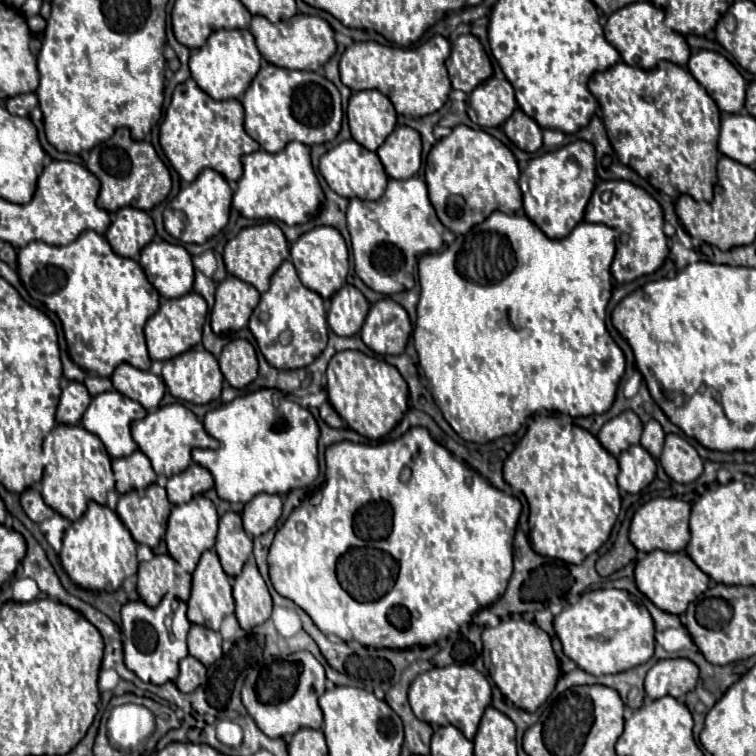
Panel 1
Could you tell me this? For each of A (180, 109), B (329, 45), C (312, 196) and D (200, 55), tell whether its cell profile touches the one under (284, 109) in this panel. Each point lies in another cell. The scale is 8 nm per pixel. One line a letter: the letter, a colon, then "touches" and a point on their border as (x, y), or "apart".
A: touches (244, 125)
B: touches (290, 69)
C: touches (285, 146)
D: touches (252, 79)

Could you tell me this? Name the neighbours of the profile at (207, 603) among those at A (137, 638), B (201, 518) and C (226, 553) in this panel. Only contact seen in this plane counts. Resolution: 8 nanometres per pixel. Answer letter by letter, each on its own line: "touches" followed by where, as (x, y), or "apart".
A: touches (187, 613)
B: touches (200, 557)
C: touches (221, 564)

